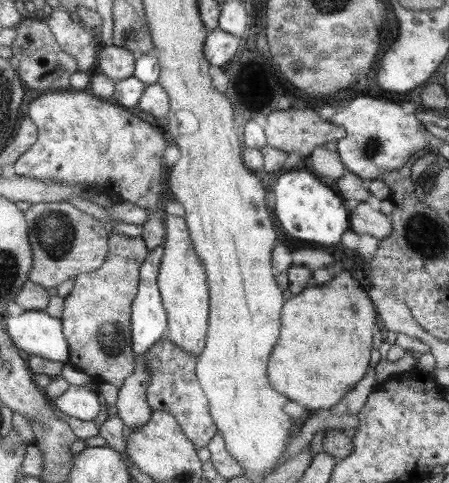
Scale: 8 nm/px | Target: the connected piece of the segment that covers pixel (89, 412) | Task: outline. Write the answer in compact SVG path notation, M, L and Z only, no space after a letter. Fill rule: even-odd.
M71 385L70 391L53 400L54 406L69 416L84 421L94 421L102 412L102 402L98 392L93 392L84 386Z

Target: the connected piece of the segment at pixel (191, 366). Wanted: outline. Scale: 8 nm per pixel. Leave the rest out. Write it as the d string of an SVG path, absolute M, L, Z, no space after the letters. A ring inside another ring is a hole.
M162 338L146 351L142 359L150 372L150 385L146 390L146 401L152 411L166 411L179 422L183 433L196 449L207 447L218 434L214 420L210 417L209 403L196 376L197 358L186 353L168 338Z

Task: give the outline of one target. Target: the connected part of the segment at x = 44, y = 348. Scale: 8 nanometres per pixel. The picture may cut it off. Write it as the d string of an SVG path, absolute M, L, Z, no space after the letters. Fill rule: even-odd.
M26 311L23 315L7 317L7 330L15 343L31 355L42 356L54 362L71 362L72 351L63 318L50 316L47 311Z

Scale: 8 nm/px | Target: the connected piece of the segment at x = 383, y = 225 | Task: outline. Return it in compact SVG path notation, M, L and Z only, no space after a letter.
M360 202L352 211L351 225L355 234L368 234L379 242L390 237L393 232L389 216L373 209L368 202Z

